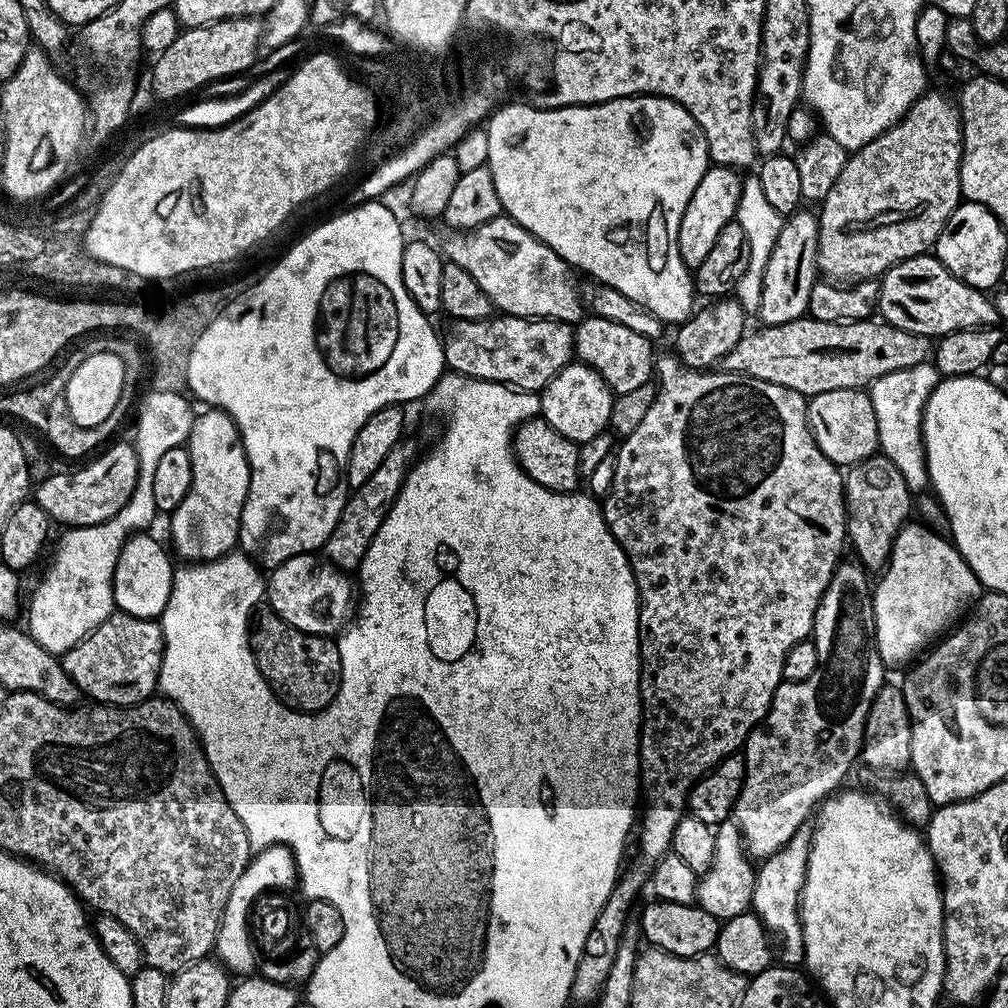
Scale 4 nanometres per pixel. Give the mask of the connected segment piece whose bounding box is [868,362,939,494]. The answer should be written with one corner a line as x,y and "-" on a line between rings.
929,362
883,375
868,387
874,418
877,419
879,451
894,462
913,494
920,494
920,491
929,487
923,438
924,410
937,386
938,377
935,365

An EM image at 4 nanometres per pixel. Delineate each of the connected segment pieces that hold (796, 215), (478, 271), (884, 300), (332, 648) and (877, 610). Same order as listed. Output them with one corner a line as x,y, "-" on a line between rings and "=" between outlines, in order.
815,211
793,212
785,219
782,230
778,234
778,242
774,242
770,262
766,262
766,270
762,278
762,302
758,316
759,319
764,319
761,321
765,325
794,322
807,313
810,290
818,279
816,251
819,229
820,222
=
507,214
495,216
477,228
456,230
442,244
442,252
451,263
462,266
490,298
493,309
506,316
527,316
541,320
563,320
575,325
585,315
582,292
576,288
574,269
550,246
530,234
=
932,254
900,260
884,273
880,280
878,312
885,324
933,338
967,328
992,326
998,320
993,297
950,274
950,270
946,270
946,266
=
267,606
255,613
250,628
254,662
275,696
287,708
295,708
297,712
325,711
340,689
342,662
339,643
327,636
306,634
290,626
=
915,522
901,528
892,543
892,554
879,576
880,581
877,584
875,581
870,592
870,611
876,627
876,649
888,670
911,665
933,641
943,637
982,595
980,580
960,557
951,539
944,537
943,540
938,533

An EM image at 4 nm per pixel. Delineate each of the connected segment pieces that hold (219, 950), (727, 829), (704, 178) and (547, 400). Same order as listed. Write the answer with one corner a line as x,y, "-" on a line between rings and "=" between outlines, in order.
284,844
259,849
249,860
242,878
238,878
238,882
234,882
234,890
230,890
230,902
226,902
226,910
222,914
222,922
216,935
215,959
219,960
229,973
248,974
257,967
258,949
250,927
250,913
261,899
259,896
271,888
288,888
291,884
293,887
297,880
296,859
292,856
292,849
=
735,819
723,820
715,825
714,854
710,870
699,877
696,885
696,903
706,914
714,914
721,922
749,911
754,898
756,868
745,847
744,836
740,833
=
709,166
699,177
698,190
694,190
686,206
686,214
682,214
682,226
678,226
678,250
682,254
682,262
689,270
702,266
718,234
722,234
722,226
735,221
742,183
741,173
735,168
=
579,362
566,365
552,381
539,393
542,418
558,434
585,444
594,434
605,431
609,427
608,419
612,409
614,393
608,384
590,366

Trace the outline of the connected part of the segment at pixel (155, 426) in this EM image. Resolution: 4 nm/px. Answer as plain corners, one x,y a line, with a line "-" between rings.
149,391
147,395
140,404
140,421
136,424
134,439
138,458
138,482
134,486
134,494
130,494
126,506
122,506
114,518
89,528
69,527
52,556
53,564
32,596
30,635
36,639
38,646
51,652
68,652
112,615
112,579
118,554
129,536
151,529
148,527
158,519
154,506
154,469
158,466
158,458
162,458
166,450
188,443
194,419
194,411
188,405
189,397
180,392

